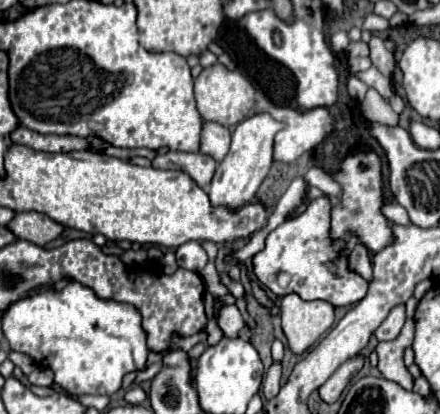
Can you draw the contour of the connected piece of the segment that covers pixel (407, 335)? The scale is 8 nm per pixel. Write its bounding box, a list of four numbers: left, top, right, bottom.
[376,319,415,391]

